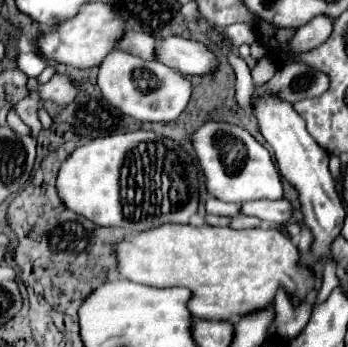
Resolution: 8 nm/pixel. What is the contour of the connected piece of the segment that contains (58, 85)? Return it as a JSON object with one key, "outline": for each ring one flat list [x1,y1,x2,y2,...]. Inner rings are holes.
{"outline":[[53,75,51,81,47,81,45,85,39,87,39,97,43,101,53,101,57,105,67,105,75,99,75,95,79,93,79,87,71,83,71,79,67,75]]}

